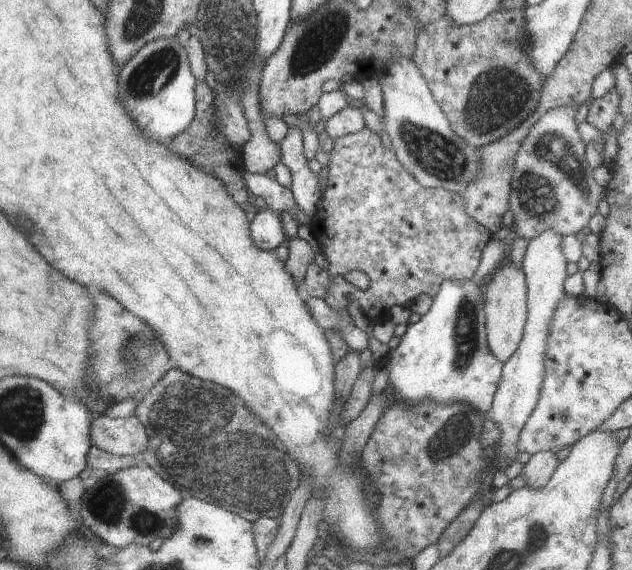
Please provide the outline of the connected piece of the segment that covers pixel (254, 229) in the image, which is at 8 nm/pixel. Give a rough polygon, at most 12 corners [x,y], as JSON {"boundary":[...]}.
{"boundary":[[260,209],[251,238],[264,251],[285,241],[279,215]]}

